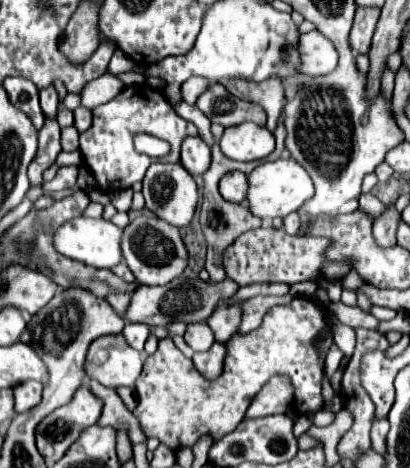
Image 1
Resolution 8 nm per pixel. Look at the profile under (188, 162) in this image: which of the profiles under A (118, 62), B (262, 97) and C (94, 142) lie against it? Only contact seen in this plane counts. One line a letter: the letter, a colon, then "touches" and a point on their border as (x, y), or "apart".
A: apart
B: apart
C: touches (181, 145)

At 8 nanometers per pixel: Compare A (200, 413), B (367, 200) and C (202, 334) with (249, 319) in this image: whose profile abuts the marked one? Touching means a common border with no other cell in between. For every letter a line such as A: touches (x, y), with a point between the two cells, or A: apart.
A: touches (263, 317)
B: apart
C: apart

